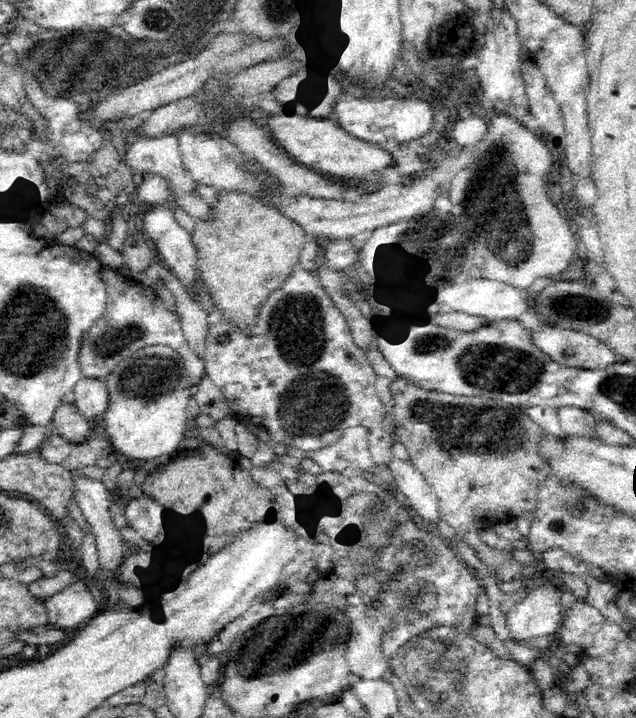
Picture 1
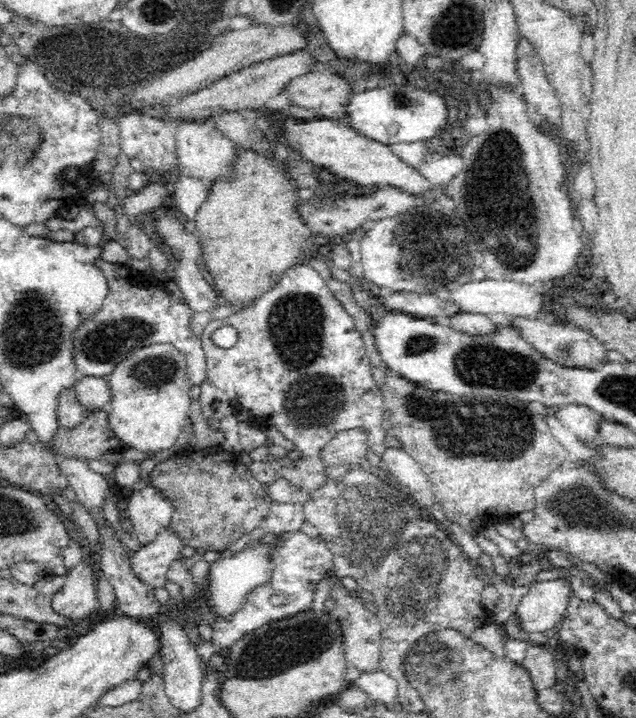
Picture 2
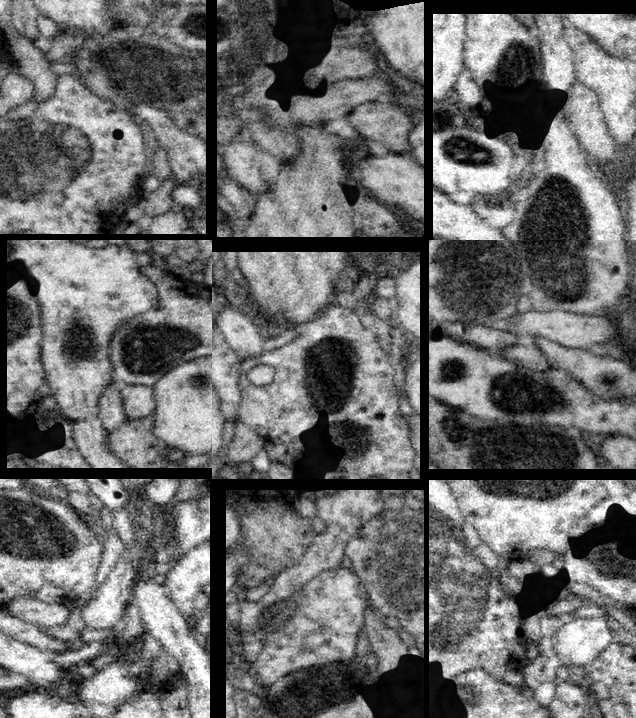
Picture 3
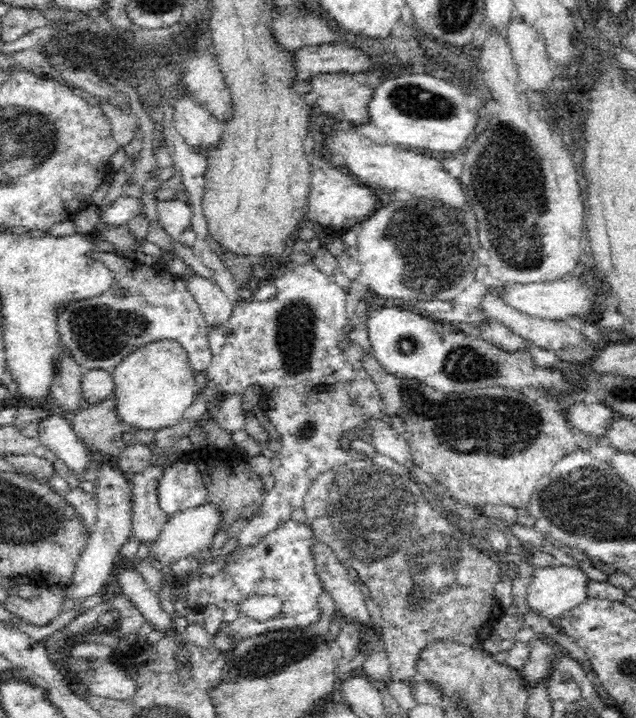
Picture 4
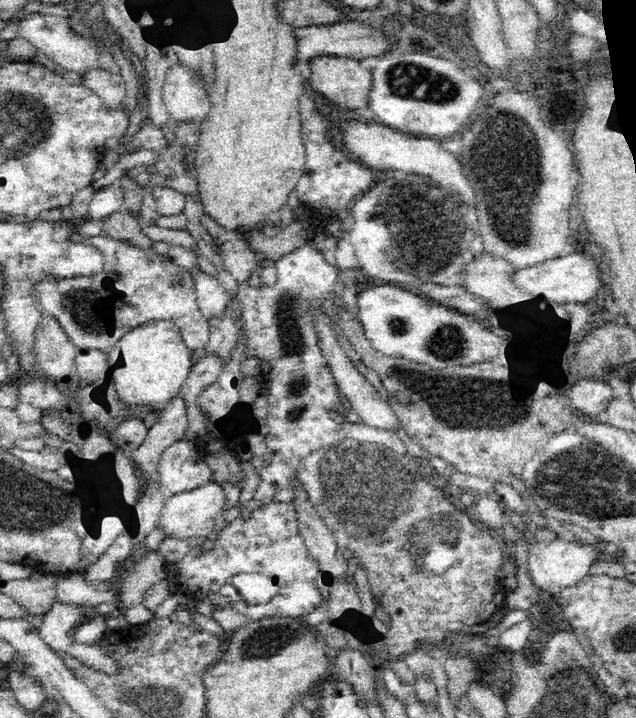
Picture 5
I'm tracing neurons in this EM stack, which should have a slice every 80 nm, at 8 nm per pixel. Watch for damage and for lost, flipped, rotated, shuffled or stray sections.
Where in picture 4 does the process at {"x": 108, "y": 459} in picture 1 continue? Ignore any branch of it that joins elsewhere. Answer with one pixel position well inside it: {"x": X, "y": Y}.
{"x": 99, "y": 427}

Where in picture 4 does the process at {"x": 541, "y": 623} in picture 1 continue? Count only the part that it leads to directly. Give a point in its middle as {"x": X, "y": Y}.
{"x": 553, "y": 591}

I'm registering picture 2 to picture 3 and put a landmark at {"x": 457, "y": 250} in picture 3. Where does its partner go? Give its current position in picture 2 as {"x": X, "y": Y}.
{"x": 410, "y": 224}

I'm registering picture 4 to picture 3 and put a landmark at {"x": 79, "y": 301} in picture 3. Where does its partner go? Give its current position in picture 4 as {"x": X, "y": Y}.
{"x": 32, "y": 292}

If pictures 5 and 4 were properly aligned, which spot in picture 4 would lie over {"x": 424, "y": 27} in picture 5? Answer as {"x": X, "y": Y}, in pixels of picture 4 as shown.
{"x": 434, "y": 46}

